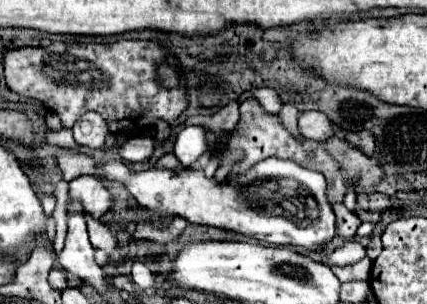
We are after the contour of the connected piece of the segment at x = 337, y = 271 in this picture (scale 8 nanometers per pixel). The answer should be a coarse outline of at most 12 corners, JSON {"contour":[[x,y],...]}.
{"contour":[[372,261],[332,267],[340,281],[368,281]]}

